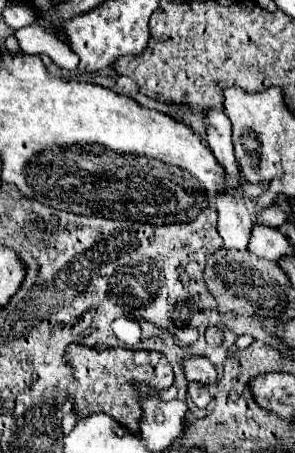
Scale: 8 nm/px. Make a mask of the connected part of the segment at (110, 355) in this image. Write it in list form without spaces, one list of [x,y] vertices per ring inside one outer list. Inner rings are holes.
[[[70,344],[66,348],[64,360],[74,374],[76,390],[70,394],[72,410],[78,420],[88,418],[92,414],[104,412],[114,420],[126,424],[134,434],[140,430],[142,408],[138,408],[140,398],[162,398],[162,394],[172,386],[174,374],[172,366],[166,362],[164,354],[154,350],[130,350],[130,348],[106,348],[106,346],[82,346]],[[146,384],[154,392],[140,392],[138,386]]]

